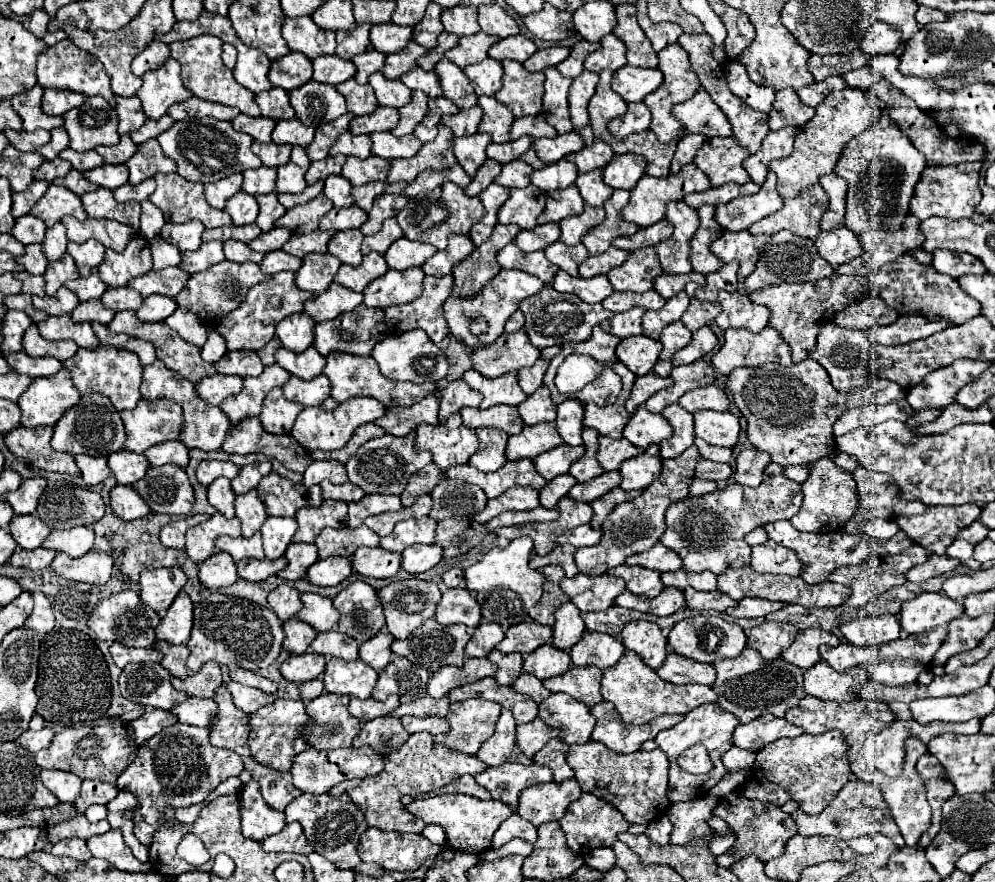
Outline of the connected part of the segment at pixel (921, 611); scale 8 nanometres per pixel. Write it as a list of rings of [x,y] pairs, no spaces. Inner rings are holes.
[[[922,593],[912,601],[906,601],[900,611],[900,625],[906,633],[916,635],[938,625],[948,625],[962,615],[962,605],[940,593]]]

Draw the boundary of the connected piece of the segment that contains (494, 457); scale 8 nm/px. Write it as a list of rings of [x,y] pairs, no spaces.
[[[480,427],[476,429],[476,435],[480,439],[478,451],[470,457],[470,465],[474,465],[480,471],[496,471],[506,463],[506,441],[508,435],[496,427]]]

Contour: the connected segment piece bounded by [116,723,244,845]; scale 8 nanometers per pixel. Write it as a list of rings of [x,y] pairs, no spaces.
[[[174,723],[166,731],[154,735],[152,739],[148,739],[138,749],[134,761],[122,771],[122,775],[116,781],[116,785],[118,785],[120,791],[130,791],[138,799],[138,807],[134,809],[134,835],[136,835],[136,839],[142,845],[150,845],[154,829],[158,829],[158,825],[162,825],[162,809],[166,805],[170,805],[172,809],[176,809],[176,807],[190,807],[190,805],[202,803],[202,801],[206,801],[206,797],[208,797],[208,793],[212,789],[216,789],[228,777],[240,775],[242,769],[244,769],[244,765],[242,765],[242,761],[240,761],[240,757],[236,753],[230,753],[226,749],[218,749],[218,747],[210,745],[210,741],[208,741],[208,729],[206,727],[194,727],[194,725]]]

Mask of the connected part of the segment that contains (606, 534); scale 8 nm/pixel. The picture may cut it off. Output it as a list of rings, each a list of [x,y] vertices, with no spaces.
[[[694,445],[688,447],[676,459],[662,459],[662,471],[652,481],[652,485],[646,487],[640,497],[620,503],[614,509],[614,513],[610,513],[610,517],[606,517],[606,521],[602,523],[602,529],[600,529],[602,531],[600,543],[594,547],[576,549],[574,559],[576,559],[580,573],[592,571],[592,575],[602,575],[610,567],[622,565],[626,557],[648,551],[652,545],[656,545],[666,529],[664,513],[666,513],[668,505],[684,501],[688,497],[688,487],[690,487],[690,481],[694,479],[694,465],[698,459],[700,459],[700,453],[698,453],[698,449],[694,449]]]

